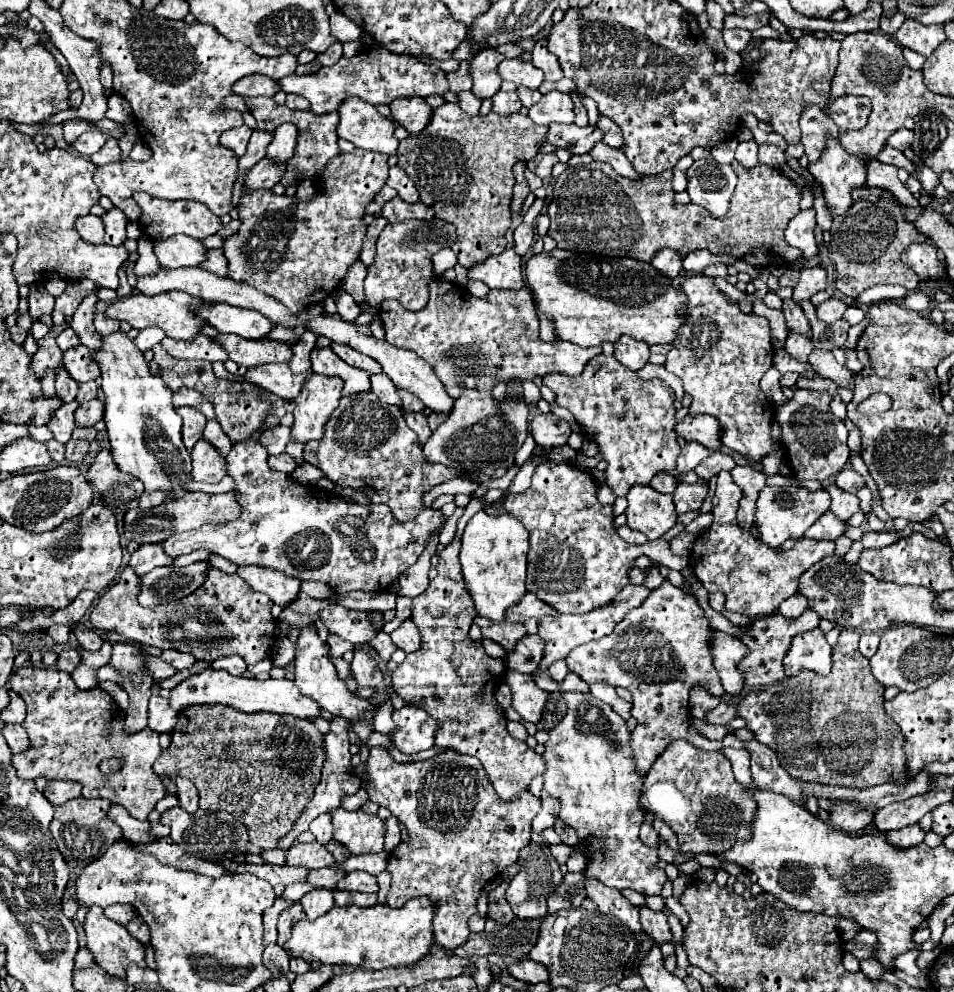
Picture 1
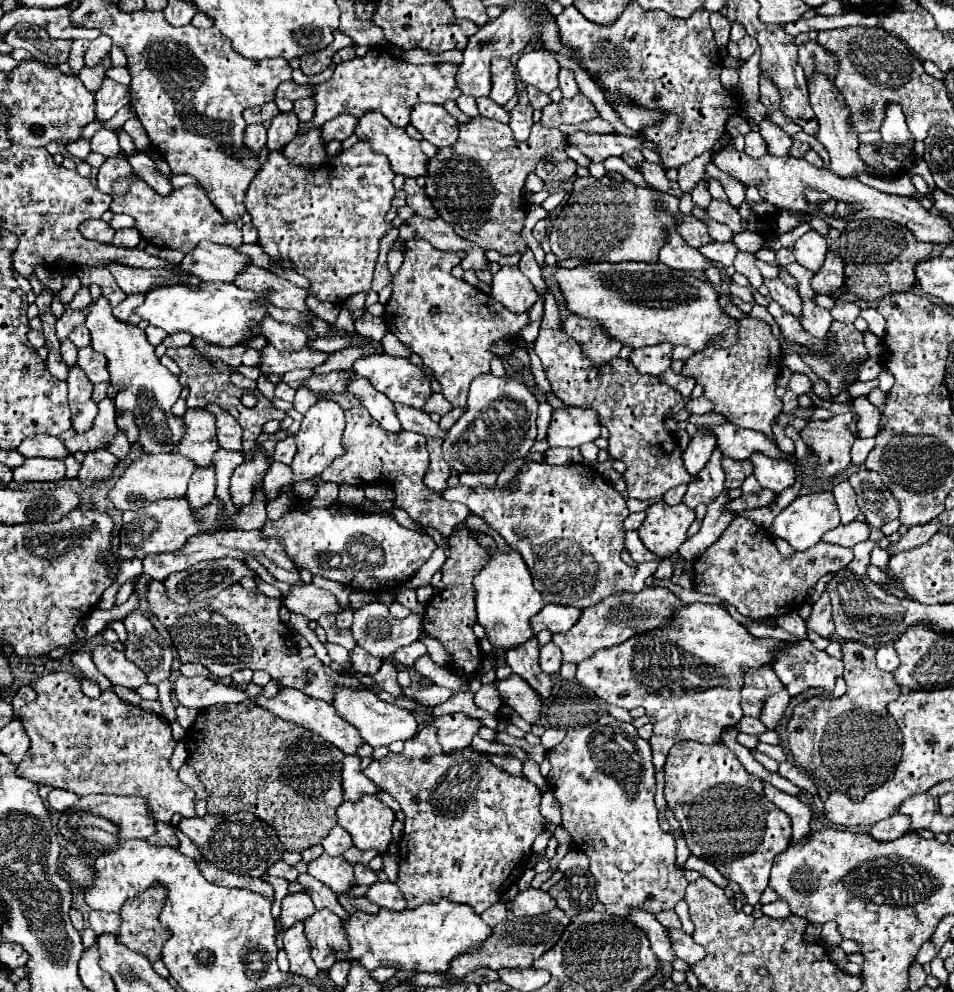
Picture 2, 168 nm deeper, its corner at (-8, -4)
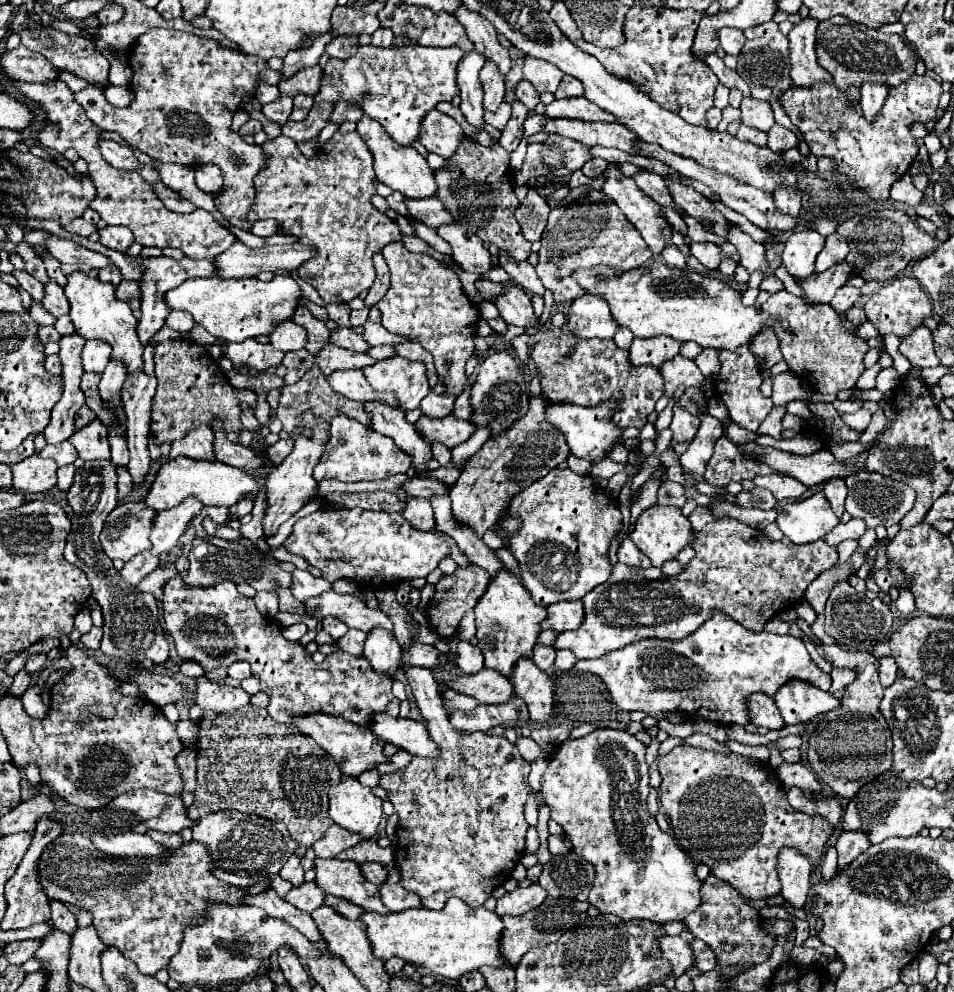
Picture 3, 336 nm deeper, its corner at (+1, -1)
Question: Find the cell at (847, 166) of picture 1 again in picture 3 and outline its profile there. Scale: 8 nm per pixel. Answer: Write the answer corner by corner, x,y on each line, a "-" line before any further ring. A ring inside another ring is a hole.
802,19
788,33
790,39
790,77
794,87
812,87
816,83
832,83
832,75
818,65
816,59
816,27
818,21

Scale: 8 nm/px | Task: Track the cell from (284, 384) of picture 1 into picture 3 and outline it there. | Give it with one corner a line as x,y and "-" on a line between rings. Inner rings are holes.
350,369
350,371
334,371
328,377
328,383
330,383
330,387
334,391
338,391
344,397
354,399
354,401
378,399
378,401
386,401
390,405
398,405
396,399
392,399
392,395
378,395
378,391
374,393
372,387
366,383
364,375
360,371
356,371
356,369

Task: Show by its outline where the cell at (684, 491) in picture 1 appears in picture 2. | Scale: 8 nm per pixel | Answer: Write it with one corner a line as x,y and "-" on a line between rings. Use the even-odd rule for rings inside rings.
715,448
705,468
697,474
697,482
689,482
689,490
683,498
683,504
687,504
689,508
695,508
697,504
711,504
717,498
717,494
721,494
725,482
721,458
721,450

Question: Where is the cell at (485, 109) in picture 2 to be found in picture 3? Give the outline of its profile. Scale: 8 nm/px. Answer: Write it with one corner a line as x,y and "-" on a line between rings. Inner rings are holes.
502,101
498,111
484,111
484,121
496,129
504,129
506,123
510,119
510,103
508,101

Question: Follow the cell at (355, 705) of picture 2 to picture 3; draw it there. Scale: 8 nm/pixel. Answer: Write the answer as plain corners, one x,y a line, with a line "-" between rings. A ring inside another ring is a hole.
374,713
368,729
386,743
398,745
412,755
420,757
436,757
436,743
432,743
424,723
404,717
390,717
386,713

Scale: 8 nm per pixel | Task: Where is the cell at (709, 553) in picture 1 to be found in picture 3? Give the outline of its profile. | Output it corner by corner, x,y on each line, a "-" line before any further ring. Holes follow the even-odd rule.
696,507
694,513
688,517
692,527
698,531
698,537
692,545
696,551
694,559
688,563
684,573
670,577
668,581
646,581
626,565
616,563
608,583
594,587
582,601
584,601
584,621
576,631
564,631
556,637
556,649
568,649
578,659
596,659
604,653
622,649
628,643
646,639
646,637
668,637
668,639
682,639
696,631
714,609
724,611
740,625
750,631
762,631
764,623
776,617
780,611
794,607
802,597
806,587
824,571
832,569
838,563
838,549
830,547
824,539
806,545
794,545
790,539
782,537
780,541
768,541
760,529
752,529
736,519
712,519
710,509

